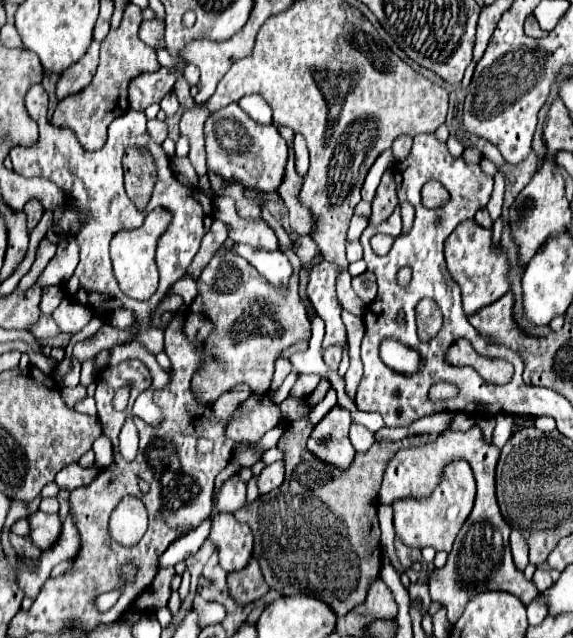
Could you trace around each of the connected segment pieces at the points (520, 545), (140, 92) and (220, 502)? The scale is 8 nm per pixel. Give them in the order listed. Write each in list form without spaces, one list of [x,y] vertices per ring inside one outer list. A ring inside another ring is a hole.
[[[512,531],[510,535],[510,547],[512,547],[512,557],[514,557],[514,563],[520,571],[526,569],[528,565],[528,543],[526,539],[520,535],[520,531]]]
[[[162,67],[156,73],[140,75],[130,83],[130,107],[134,111],[144,111],[152,103],[160,103],[166,93],[172,91],[176,75]]]
[[[240,477],[228,479],[216,497],[218,509],[226,513],[234,513],[242,509],[244,503],[246,503],[246,483],[240,481]]]

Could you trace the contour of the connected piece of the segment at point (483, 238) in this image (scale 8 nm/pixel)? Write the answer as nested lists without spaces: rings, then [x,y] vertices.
[[[468,219],[452,231],[452,235],[444,243],[446,247],[446,263],[450,265],[452,279],[462,287],[462,303],[466,315],[494,303],[510,289],[508,281],[508,257],[500,251],[500,247],[492,247],[492,231],[480,227],[474,219]]]

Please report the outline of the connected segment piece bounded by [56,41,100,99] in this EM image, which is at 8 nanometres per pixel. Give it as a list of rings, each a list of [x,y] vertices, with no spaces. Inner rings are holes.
[[[94,41],[90,45],[88,53],[78,63],[68,67],[68,71],[64,71],[60,75],[60,79],[56,83],[56,99],[74,95],[92,81],[92,75],[96,73],[96,67],[98,67],[98,49],[100,49],[100,43]]]

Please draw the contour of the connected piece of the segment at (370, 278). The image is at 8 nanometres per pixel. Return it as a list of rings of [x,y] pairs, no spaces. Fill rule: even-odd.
[[[366,271],[366,273],[362,273],[360,277],[352,279],[352,287],[354,287],[354,291],[360,295],[360,299],[362,299],[366,305],[372,303],[372,299],[376,299],[378,285],[376,285],[376,277],[374,277],[370,271]]]

